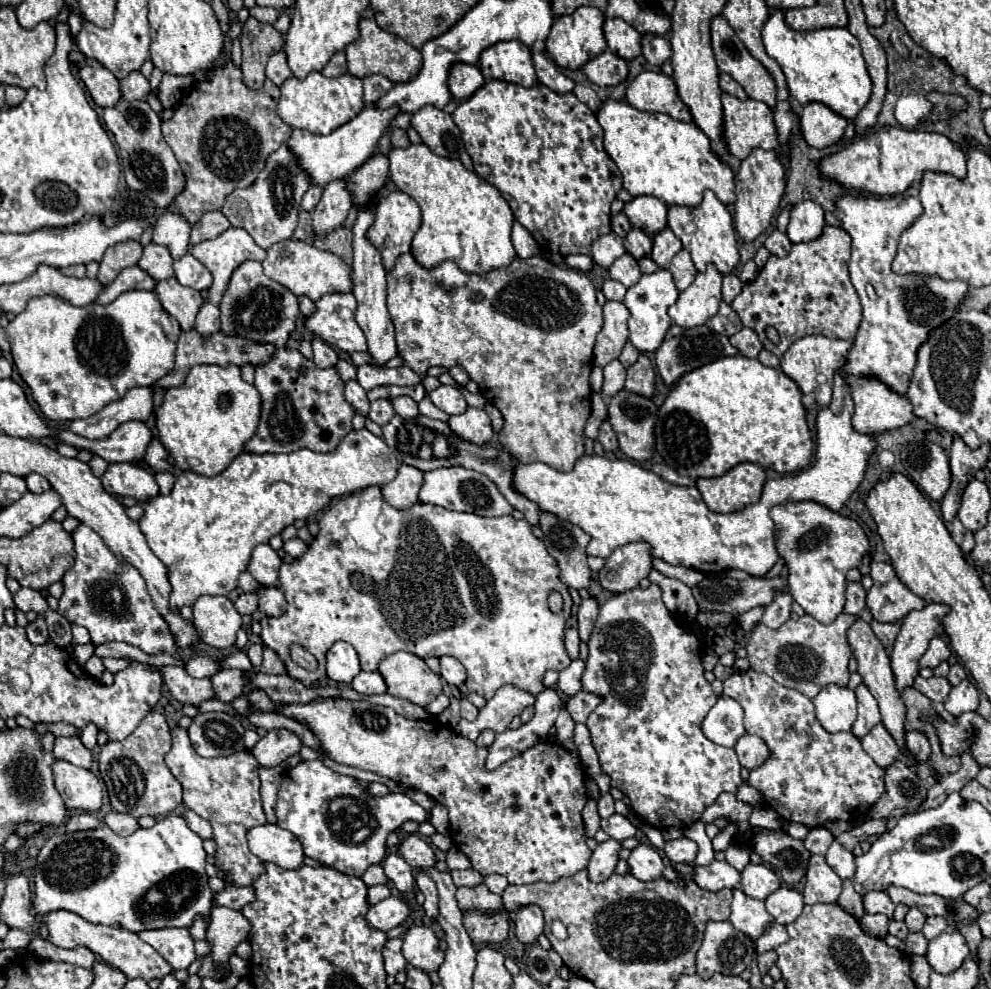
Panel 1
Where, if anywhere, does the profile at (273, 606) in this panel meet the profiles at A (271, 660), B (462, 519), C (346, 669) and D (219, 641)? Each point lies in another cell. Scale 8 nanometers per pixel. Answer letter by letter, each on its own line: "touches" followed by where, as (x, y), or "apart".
A: apart
B: touches (286, 604)
C: apart
D: apart

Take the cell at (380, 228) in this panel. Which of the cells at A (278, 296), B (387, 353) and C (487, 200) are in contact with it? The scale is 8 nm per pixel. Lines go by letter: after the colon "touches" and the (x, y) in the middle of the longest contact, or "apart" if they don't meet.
A: apart
B: touches (373, 244)
C: touches (419, 210)

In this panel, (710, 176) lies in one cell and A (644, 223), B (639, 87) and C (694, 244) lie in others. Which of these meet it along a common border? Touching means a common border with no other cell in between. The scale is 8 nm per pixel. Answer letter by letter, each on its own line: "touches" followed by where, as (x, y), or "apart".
A: touches (652, 196)
B: touches (656, 113)
C: touches (701, 200)

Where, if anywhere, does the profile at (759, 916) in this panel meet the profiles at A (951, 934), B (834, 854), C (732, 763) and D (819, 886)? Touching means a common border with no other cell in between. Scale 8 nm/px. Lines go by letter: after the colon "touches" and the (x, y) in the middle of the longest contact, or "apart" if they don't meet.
A: apart
B: apart
C: apart
D: apart

